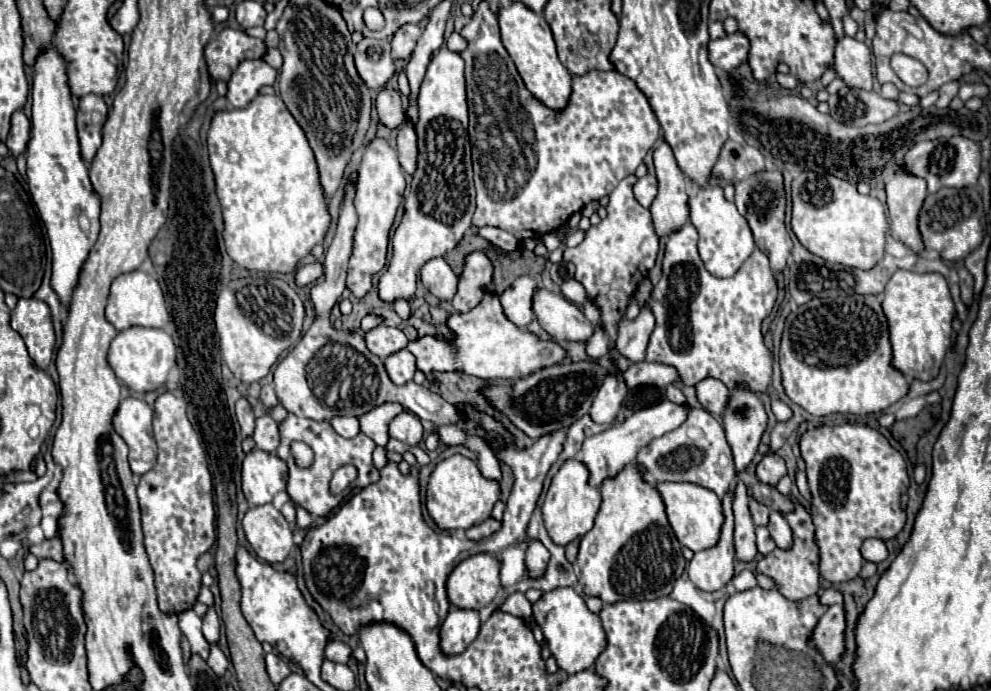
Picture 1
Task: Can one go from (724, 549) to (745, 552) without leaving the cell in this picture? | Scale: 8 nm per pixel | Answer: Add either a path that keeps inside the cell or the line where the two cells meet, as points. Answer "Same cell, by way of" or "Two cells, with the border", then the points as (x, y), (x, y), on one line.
Two cells, with the border (735, 562), (735, 549), (733, 542), (734, 516), (732, 507), (737, 485), (736, 481)

